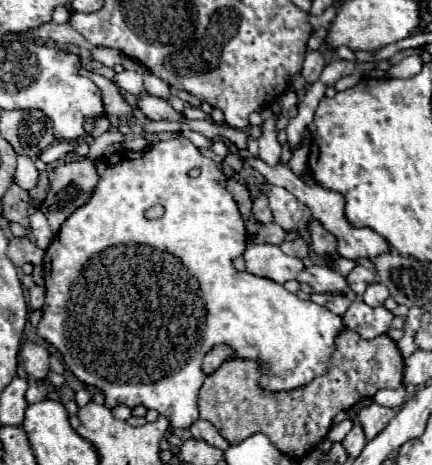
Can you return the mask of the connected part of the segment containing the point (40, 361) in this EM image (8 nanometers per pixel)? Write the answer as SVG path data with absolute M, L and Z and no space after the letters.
M26 342L22 346L22 352L20 352L20 360L22 360L22 366L26 370L26 374L34 380L46 380L50 368L48 368L48 352L46 348L34 344L34 342Z

